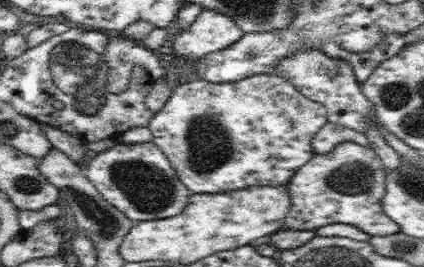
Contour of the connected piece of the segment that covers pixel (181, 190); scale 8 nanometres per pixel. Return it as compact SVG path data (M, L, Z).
M152 141L141 144L119 143L99 152L88 161L84 172L97 191L133 222L179 215L191 194L178 178L167 156Z

